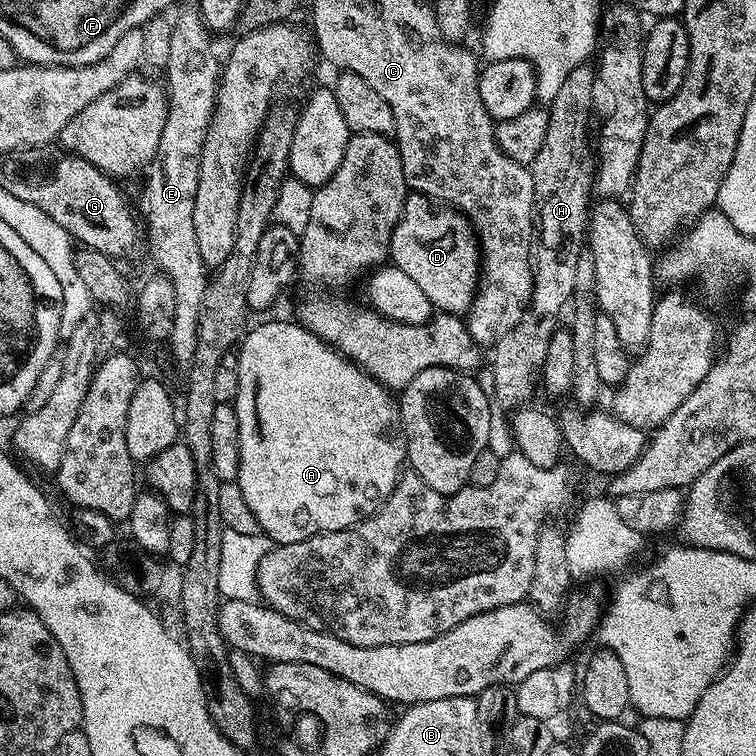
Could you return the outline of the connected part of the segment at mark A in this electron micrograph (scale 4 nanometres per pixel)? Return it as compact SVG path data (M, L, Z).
M268 320L265 324L249 327L246 335L238 345L240 360L235 361L238 374L238 390L234 407L238 414L238 442L240 443L240 461L235 484L246 497L246 506L254 510L254 518L258 518L258 526L263 535L271 538L276 544L293 544L302 542L319 532L337 532L349 528L373 516L394 486L400 481L406 468L406 441L404 439L404 426L400 422L400 406L397 397L387 388L383 388L373 376L368 376L353 364L347 356L331 348L325 340L320 340L310 330L306 330L299 322L292 324L288 320Z

